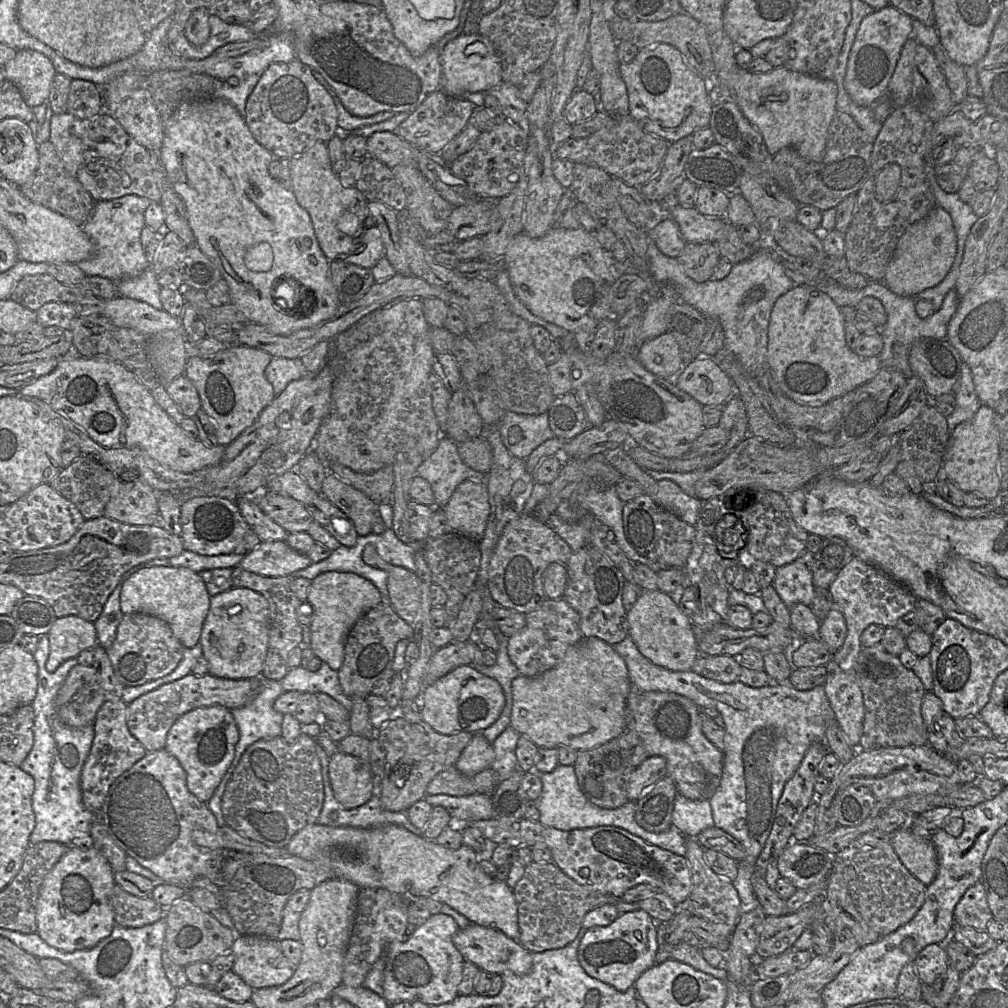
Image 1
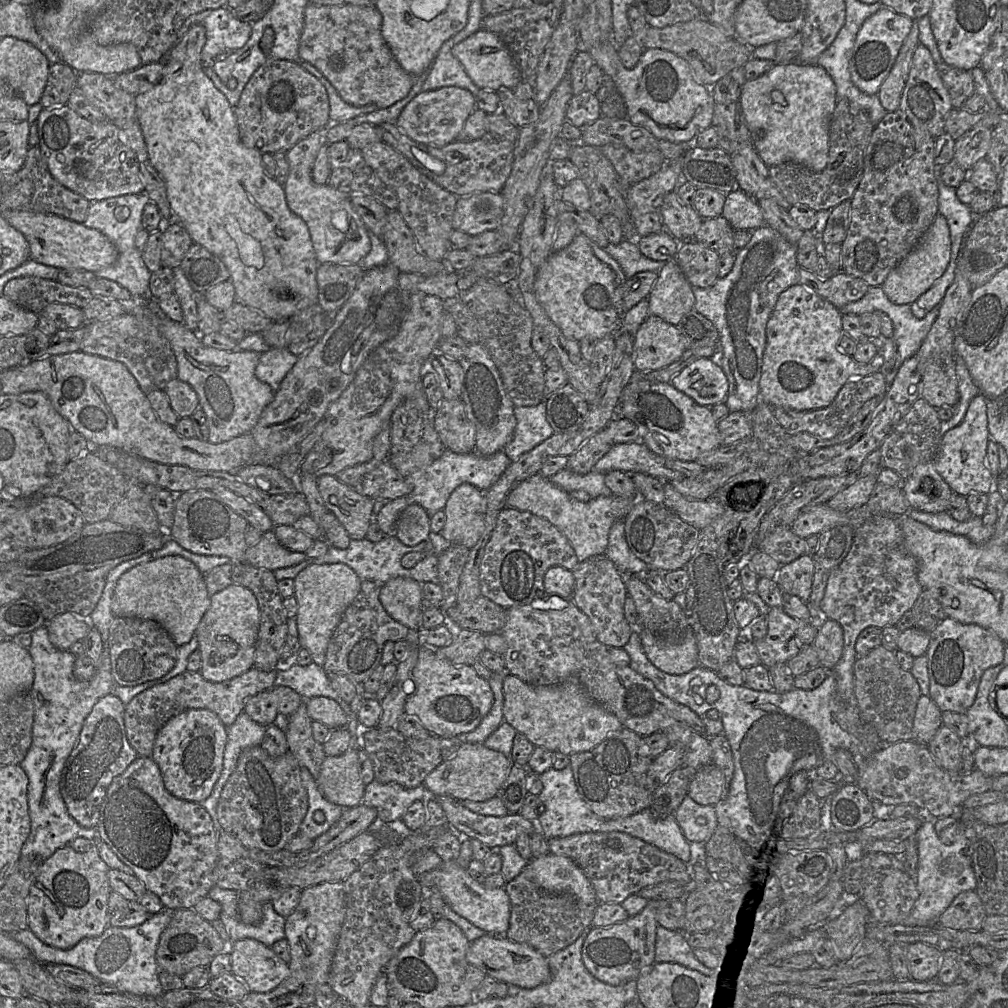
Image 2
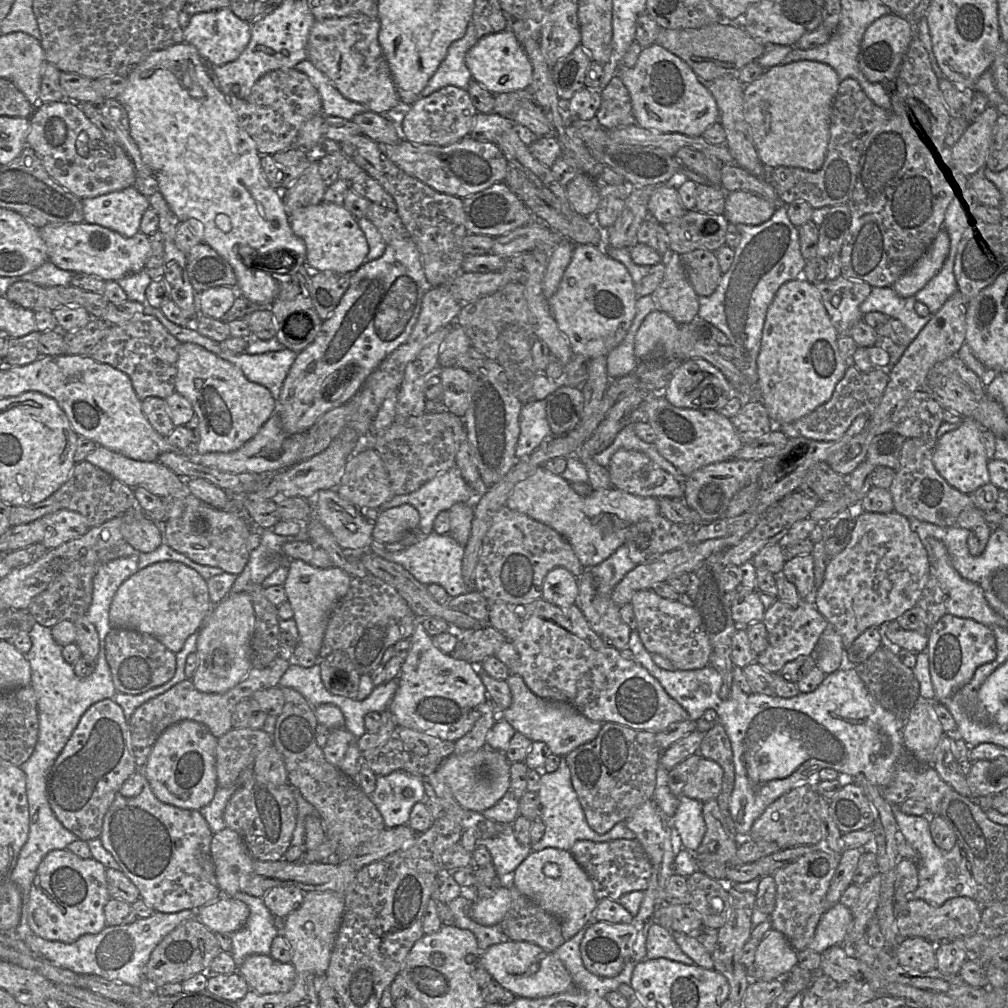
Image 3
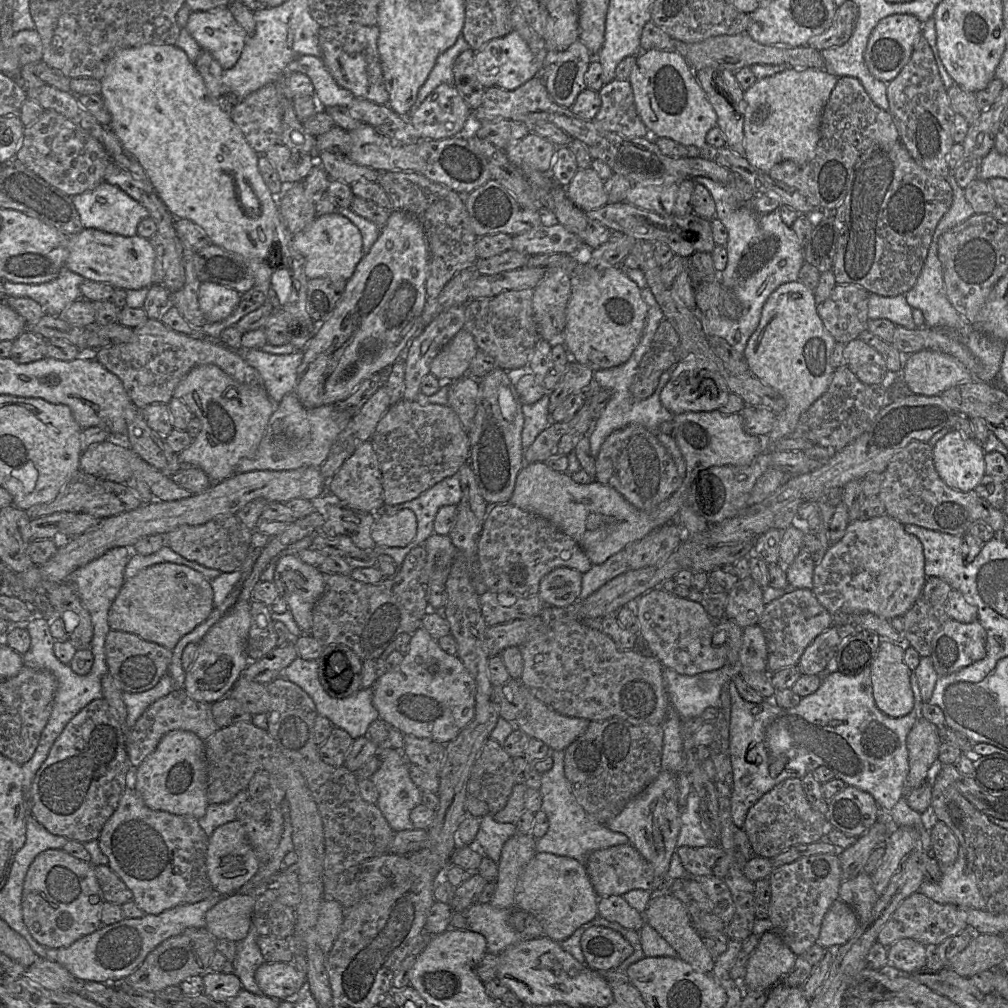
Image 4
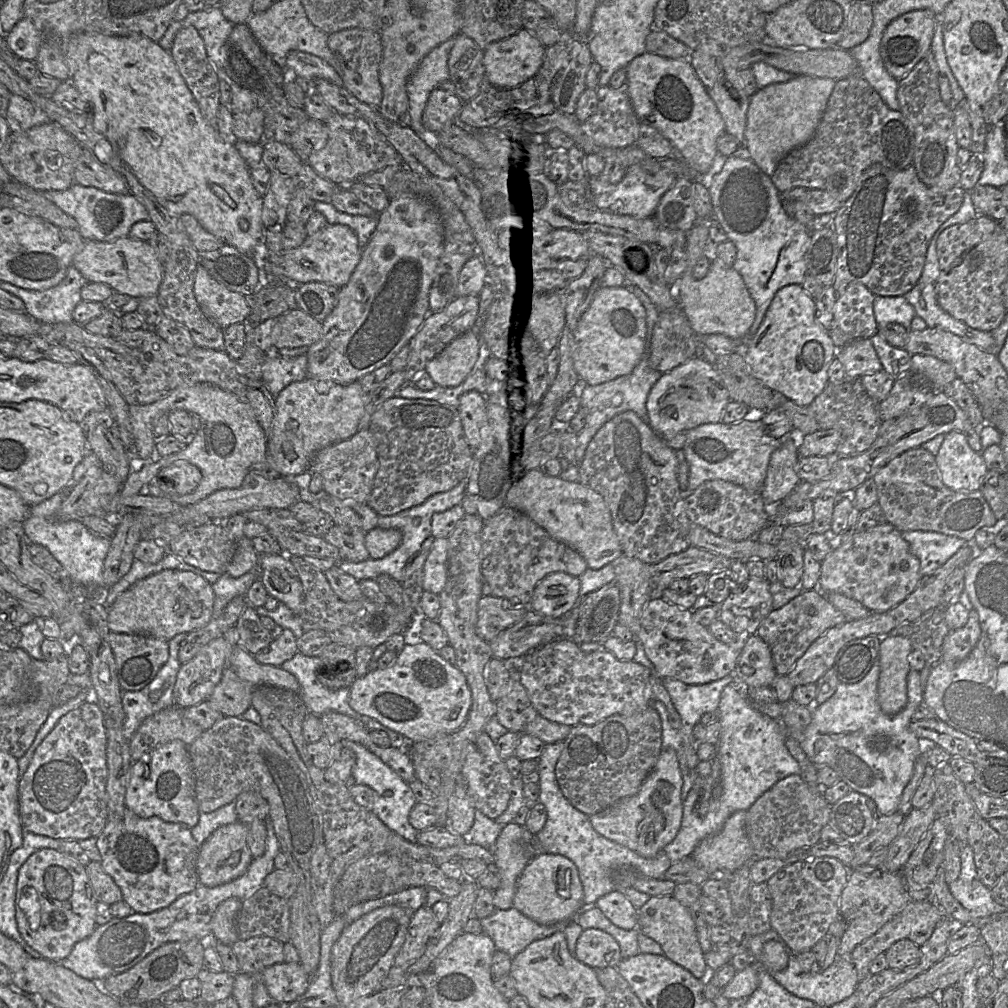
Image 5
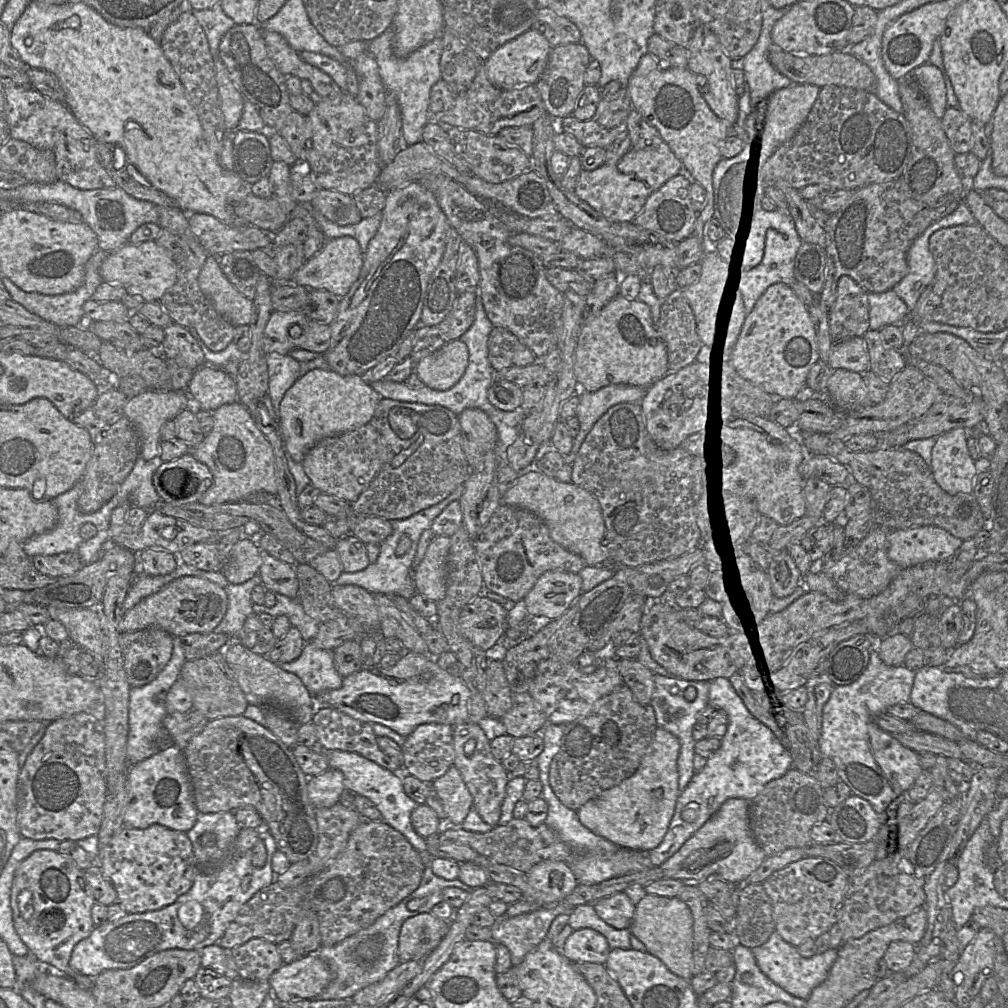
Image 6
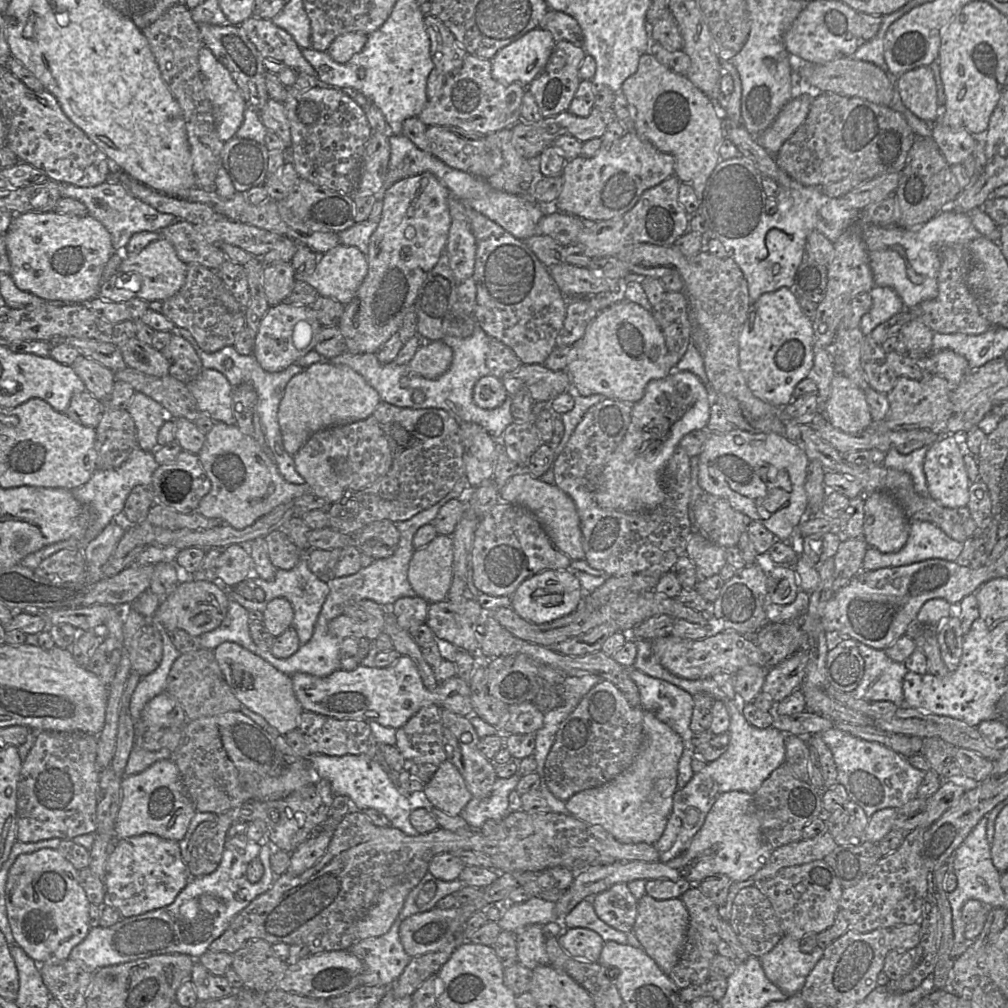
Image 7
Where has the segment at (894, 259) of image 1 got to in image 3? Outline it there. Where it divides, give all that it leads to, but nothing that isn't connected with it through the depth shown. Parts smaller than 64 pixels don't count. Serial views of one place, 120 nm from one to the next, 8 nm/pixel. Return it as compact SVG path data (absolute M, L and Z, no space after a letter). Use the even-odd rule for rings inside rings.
M941 229L923 256L891 288L903 298L914 297L941 270L949 248L949 236Z

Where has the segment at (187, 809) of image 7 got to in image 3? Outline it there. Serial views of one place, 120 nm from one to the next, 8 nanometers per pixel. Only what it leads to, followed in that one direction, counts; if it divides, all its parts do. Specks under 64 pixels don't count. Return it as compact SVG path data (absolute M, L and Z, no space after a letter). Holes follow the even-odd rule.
M183 720L168 727L156 740L143 768L138 768L145 775L158 800L182 809L200 810L208 805L217 790L216 746L217 740L208 727L202 723Z

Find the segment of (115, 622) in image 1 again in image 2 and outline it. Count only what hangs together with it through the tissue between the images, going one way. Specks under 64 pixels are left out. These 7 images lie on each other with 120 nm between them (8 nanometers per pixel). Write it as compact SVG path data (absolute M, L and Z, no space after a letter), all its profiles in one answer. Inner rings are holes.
M145 553L138 558L120 563L108 573L102 595L88 619L92 627L100 633L102 651L105 643L108 643L110 627L115 618L111 610L111 604L114 589L118 580L130 569L147 563L146 561L150 558L152 558L151 553Z

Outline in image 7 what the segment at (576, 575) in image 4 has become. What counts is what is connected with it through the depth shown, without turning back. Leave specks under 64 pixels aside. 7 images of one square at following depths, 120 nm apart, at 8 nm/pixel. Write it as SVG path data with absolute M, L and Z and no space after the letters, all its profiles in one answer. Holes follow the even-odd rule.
M546 570L527 578L512 595L512 608L525 620L549 623L574 612L583 600L581 582L571 570Z

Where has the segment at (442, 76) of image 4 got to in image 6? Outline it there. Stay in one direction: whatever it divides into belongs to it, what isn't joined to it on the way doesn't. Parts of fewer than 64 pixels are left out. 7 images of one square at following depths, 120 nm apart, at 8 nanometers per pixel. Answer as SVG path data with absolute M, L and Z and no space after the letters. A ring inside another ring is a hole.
M391 24L378 37L367 43L367 49L378 64L379 74L386 90L394 94L400 107L402 146L412 146L422 141L423 128L430 120L430 91L432 86L441 79L440 58L443 42L441 36L438 36L407 57L398 58L392 51L394 35Z

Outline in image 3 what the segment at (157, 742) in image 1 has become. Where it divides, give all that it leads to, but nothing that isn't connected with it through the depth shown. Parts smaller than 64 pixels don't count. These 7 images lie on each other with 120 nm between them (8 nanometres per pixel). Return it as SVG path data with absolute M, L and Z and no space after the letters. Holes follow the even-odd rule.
M280 656L264 668L252 667L248 674L232 689L225 693L203 693L198 691L191 679L185 679L165 693L150 699L139 706L128 720L130 731L130 752L138 768L143 768L158 737L171 725L183 720L192 720L206 725L213 736L221 737L233 729L231 724L235 706L259 690L279 685L282 675L288 670L290 662Z

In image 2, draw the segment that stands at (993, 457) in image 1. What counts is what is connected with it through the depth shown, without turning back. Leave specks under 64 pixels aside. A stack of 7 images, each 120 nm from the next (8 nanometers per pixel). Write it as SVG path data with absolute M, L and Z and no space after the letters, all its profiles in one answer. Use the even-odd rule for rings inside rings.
M979 393L972 399L963 421L941 438L934 459L936 471L954 493L966 497L972 493L989 494L995 488L995 478L986 463L989 440L987 399Z

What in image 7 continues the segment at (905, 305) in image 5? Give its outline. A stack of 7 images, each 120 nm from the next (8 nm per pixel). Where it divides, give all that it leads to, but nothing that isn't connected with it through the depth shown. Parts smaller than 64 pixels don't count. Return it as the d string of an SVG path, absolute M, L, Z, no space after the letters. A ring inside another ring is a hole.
M875 285L869 293L872 297L872 306L860 322L860 329L865 336L905 309L902 299L890 287Z

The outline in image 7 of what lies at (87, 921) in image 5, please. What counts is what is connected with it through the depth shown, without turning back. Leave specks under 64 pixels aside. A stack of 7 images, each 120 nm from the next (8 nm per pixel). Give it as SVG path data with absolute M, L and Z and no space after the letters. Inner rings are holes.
M42 848L19 855L8 872L5 889L7 918L15 944L37 964L59 964L69 958L71 950L87 936L89 906L85 891L78 882L78 872L56 849Z

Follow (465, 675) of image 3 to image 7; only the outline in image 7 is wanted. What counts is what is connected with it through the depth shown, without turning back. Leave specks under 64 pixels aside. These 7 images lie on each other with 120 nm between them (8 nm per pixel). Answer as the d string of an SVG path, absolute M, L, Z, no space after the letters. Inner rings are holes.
M405 655L399 656L395 663L383 668L359 665L352 671L338 669L325 677L294 673L291 675L291 680L295 696L304 711L314 712L339 720L374 721L382 726L398 729L421 708L432 704L465 717L470 717L474 714L470 684L459 676L454 676L443 683L439 683L434 690L428 690L423 683L416 664L410 657Z

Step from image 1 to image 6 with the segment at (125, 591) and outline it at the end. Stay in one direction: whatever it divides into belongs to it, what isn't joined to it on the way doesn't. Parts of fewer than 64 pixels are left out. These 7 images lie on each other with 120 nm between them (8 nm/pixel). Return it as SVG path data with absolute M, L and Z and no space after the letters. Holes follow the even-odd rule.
M183 576L172 580L160 591L144 598L132 609L124 612L119 623L119 631L124 633L156 627L172 637L210 633L222 620L227 603L224 589L217 584L199 577Z

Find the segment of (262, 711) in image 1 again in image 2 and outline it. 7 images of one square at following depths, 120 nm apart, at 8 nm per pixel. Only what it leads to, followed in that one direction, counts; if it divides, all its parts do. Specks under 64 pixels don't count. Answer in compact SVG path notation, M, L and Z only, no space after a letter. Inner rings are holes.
M242 712L235 722L227 728L227 742L224 751L223 766L224 771L221 772L213 789L222 789L227 779L230 777L235 765L237 764L240 754L247 748L258 746L262 743L266 732L266 727L254 722L246 713Z

